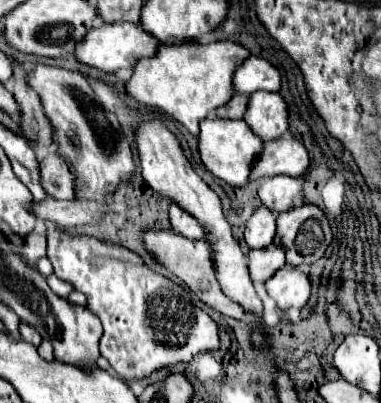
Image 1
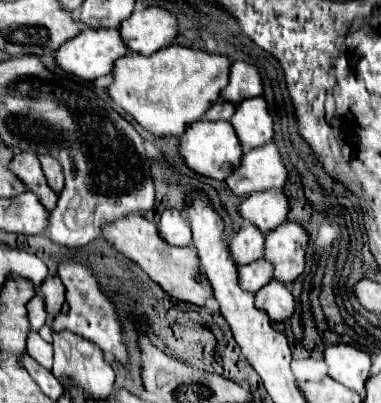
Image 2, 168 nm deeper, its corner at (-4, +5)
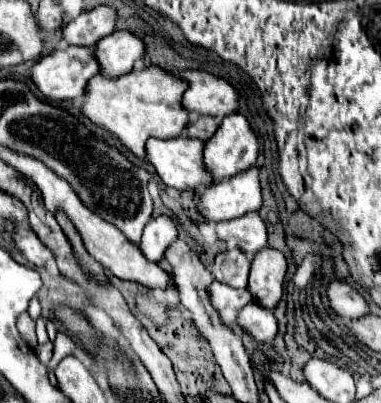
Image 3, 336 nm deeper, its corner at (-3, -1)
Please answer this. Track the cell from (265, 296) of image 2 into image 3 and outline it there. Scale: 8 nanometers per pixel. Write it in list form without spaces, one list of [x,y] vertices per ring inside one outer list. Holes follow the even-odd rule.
[[[251,302],[237,314],[237,324],[247,330],[257,342],[271,344],[277,334],[277,318],[273,308],[265,308],[259,302]]]

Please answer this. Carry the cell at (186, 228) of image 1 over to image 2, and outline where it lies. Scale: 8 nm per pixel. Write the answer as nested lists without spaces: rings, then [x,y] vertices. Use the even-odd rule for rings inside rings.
[[[168,208],[162,212],[160,222],[158,222],[158,232],[162,234],[162,240],[166,240],[172,246],[188,246],[192,240],[188,222],[174,208]]]

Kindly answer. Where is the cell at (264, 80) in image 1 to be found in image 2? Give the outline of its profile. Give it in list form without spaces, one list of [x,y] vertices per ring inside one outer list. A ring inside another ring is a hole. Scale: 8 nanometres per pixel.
[[[232,62],[228,86],[220,92],[220,98],[238,104],[246,98],[254,98],[260,94],[262,94],[262,80],[258,70],[246,62]]]

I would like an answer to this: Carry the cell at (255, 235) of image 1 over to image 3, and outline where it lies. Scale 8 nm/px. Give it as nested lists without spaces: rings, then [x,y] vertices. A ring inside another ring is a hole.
[[[231,248],[227,252],[221,252],[215,256],[213,262],[213,276],[219,282],[225,282],[233,288],[245,288],[249,278],[251,260],[241,248]]]

